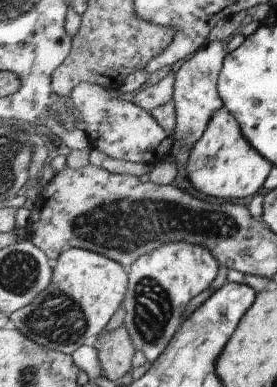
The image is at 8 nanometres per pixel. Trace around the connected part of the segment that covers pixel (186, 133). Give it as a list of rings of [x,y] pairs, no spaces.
[[[207,42],[194,54],[184,59],[182,66],[174,72],[173,94],[171,104],[175,113],[175,126],[172,138],[176,136],[178,146],[194,145],[202,137],[210,116],[221,109],[222,102],[216,94],[216,82],[222,62],[226,56],[220,42]]]

